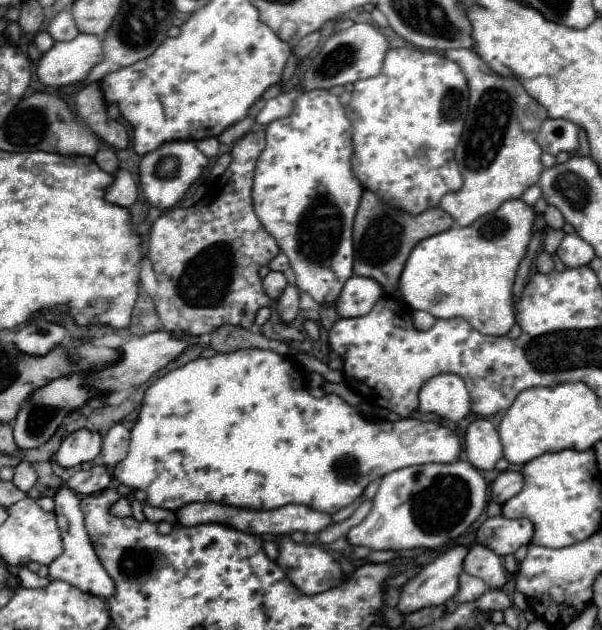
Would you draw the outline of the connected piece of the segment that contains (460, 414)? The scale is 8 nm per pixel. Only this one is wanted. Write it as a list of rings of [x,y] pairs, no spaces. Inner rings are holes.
[[[438,374],[430,378],[420,388],[418,400],[422,412],[434,412],[450,422],[460,422],[470,412],[470,394],[458,374]]]

